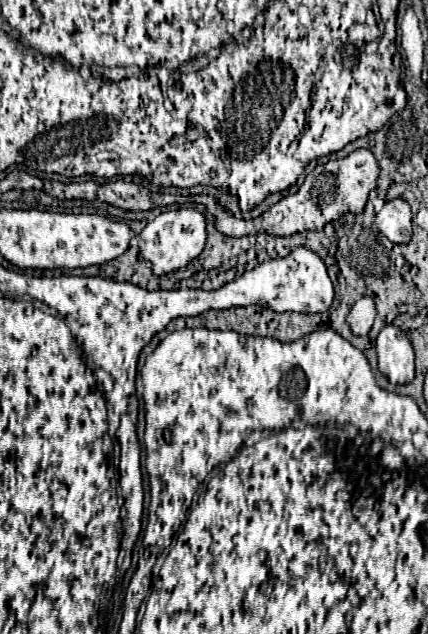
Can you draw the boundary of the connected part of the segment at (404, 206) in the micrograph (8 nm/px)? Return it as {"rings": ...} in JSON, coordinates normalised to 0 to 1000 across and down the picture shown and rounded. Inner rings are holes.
{"rings":[[[907,315],[879,338],[883,363],[921,385],[949,385],[963,375],[963,334],[949,315]]]}

